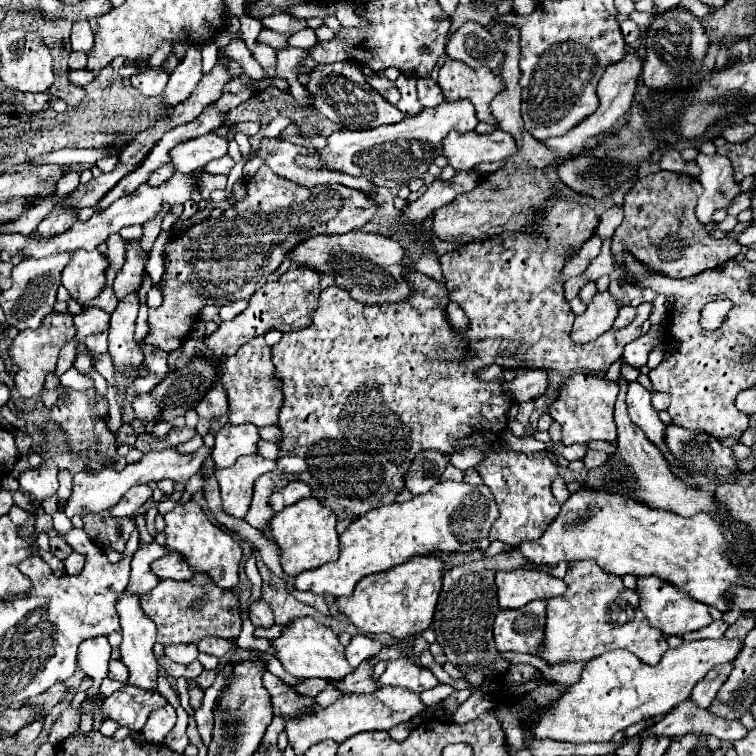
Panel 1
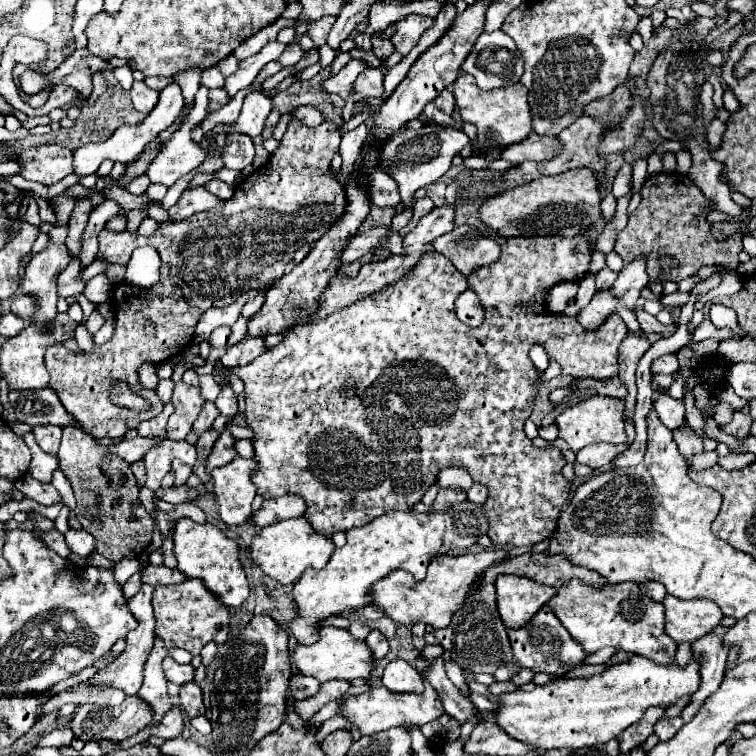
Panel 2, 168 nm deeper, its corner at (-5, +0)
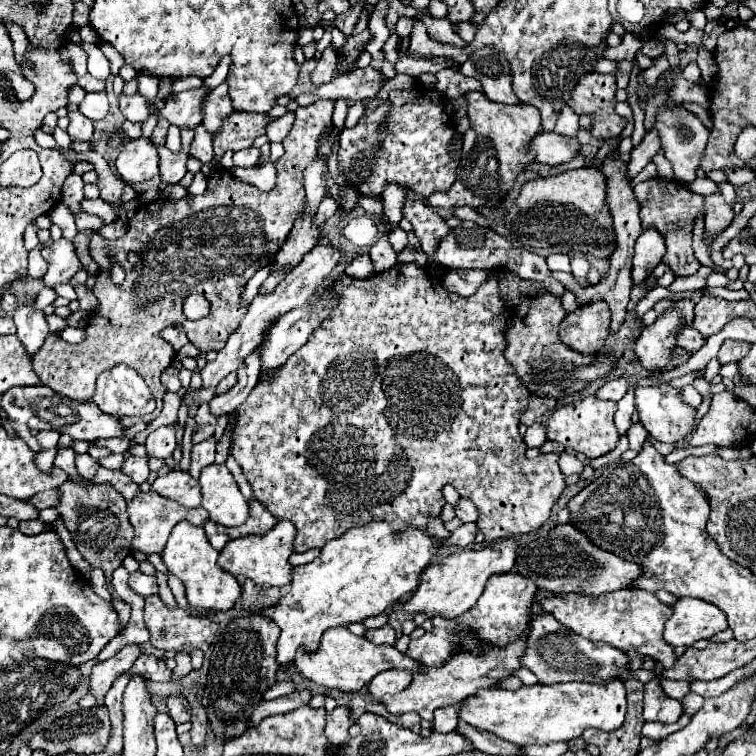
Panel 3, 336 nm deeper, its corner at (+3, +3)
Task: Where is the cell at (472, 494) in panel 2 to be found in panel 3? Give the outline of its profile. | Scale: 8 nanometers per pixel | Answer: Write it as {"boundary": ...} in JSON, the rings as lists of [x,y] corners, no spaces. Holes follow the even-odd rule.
{"boundary":[[[464,497],[458,499],[458,503],[454,505],[454,511],[456,511],[456,517],[462,519],[462,521],[472,521],[474,523],[478,519],[472,501],[470,499],[464,499]]]}

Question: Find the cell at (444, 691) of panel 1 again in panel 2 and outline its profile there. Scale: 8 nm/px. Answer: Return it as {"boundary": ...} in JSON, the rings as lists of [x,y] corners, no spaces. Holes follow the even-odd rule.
{"boundary":[[[632,656],[628,662],[614,664],[606,672],[590,678],[550,680],[534,690],[516,690],[510,694],[490,696],[488,686],[472,682],[470,690],[498,702],[496,724],[518,742],[534,748],[586,748],[616,738],[622,730],[638,722],[650,706],[668,708],[676,698],[692,696],[700,686],[698,662],[692,658],[686,668],[678,664],[660,666],[644,656]]]}

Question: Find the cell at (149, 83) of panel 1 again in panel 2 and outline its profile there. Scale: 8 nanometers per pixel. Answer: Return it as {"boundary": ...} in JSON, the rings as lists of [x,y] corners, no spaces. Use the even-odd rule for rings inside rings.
{"boundary":[[[134,82],[130,94],[132,94],[134,108],[138,112],[144,112],[144,114],[148,114],[156,106],[156,102],[158,102],[158,92],[148,88],[144,82]]]}

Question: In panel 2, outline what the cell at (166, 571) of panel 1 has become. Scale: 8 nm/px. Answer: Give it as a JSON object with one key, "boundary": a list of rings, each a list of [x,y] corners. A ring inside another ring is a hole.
{"boundary":[[[146,566],[142,570],[142,584],[166,586],[166,584],[180,584],[184,580],[186,580],[186,576],[182,576],[182,572],[170,570],[166,566]]]}

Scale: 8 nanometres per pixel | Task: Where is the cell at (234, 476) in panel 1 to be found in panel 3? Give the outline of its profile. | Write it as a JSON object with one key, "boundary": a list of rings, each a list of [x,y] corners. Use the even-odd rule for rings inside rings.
{"boundary":[[[212,463],[200,473],[202,507],[214,523],[236,527],[248,519],[248,503],[226,465]]]}

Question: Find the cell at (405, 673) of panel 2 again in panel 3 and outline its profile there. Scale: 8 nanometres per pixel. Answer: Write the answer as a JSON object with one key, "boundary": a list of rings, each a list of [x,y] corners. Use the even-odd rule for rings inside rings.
{"boundary":[[[388,669],[384,673],[378,673],[378,677],[370,681],[368,691],[376,701],[380,701],[384,695],[394,695],[404,691],[410,685],[410,681],[412,681],[412,673],[402,669]]]}

